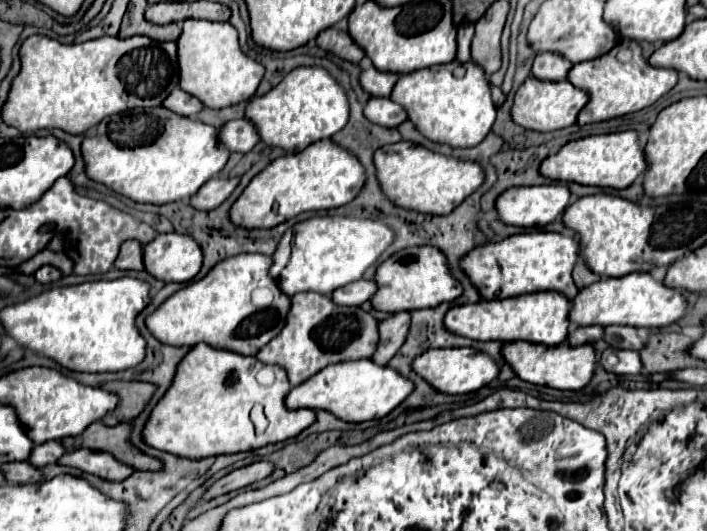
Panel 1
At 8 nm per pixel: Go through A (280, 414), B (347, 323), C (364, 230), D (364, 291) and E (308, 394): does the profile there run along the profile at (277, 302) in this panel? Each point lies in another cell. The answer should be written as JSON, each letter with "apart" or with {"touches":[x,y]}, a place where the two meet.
{"A":{"touches":[223,348]},"B":{"touches":[280,329]},"C":{"touches":[276,280]},"D":"apart","E":"apart"}

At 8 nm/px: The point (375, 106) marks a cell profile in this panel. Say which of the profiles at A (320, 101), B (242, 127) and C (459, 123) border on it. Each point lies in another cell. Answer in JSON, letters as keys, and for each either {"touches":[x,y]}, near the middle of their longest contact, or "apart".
{"A":"apart","B":"apart","C":{"touches":[401,105]}}

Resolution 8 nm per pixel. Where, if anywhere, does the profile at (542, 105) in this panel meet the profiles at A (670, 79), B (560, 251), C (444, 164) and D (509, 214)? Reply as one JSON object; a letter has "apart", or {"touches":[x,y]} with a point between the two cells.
{"A":{"touches":[582,90]},"B":"apart","C":"apart","D":"apart"}

